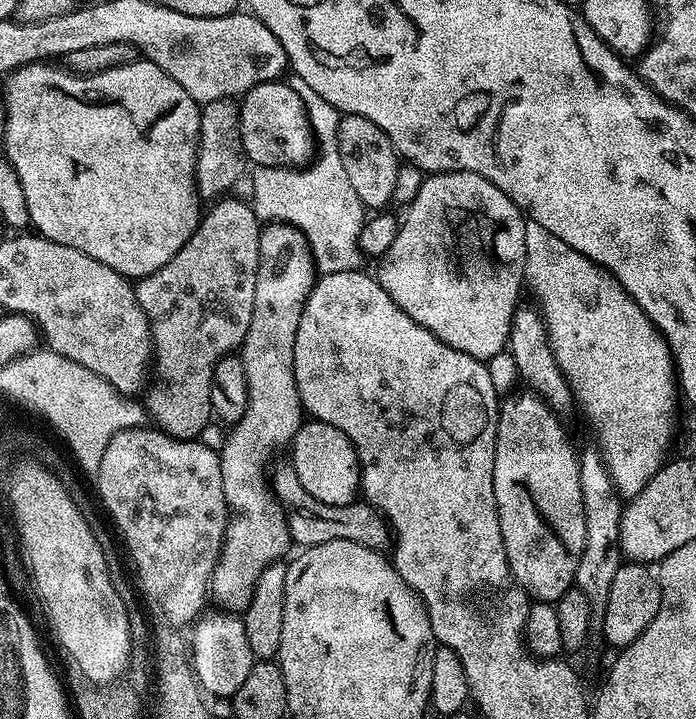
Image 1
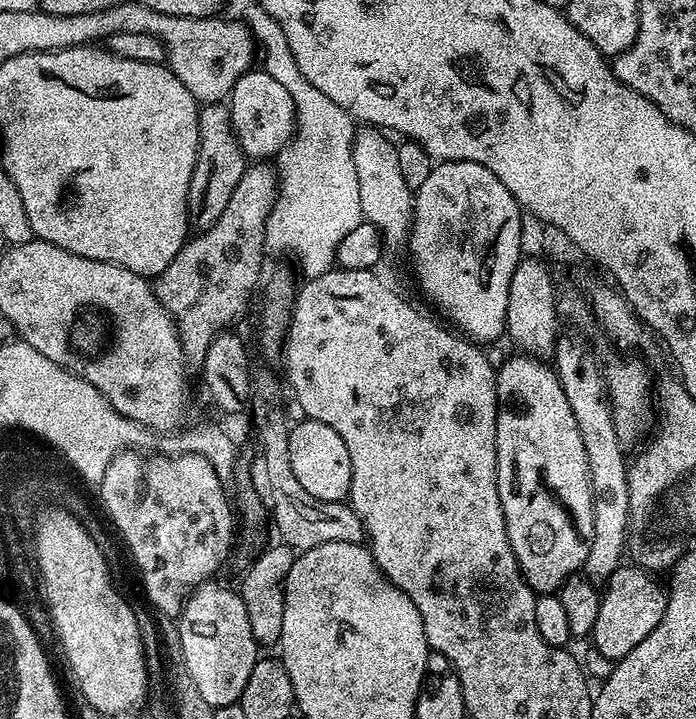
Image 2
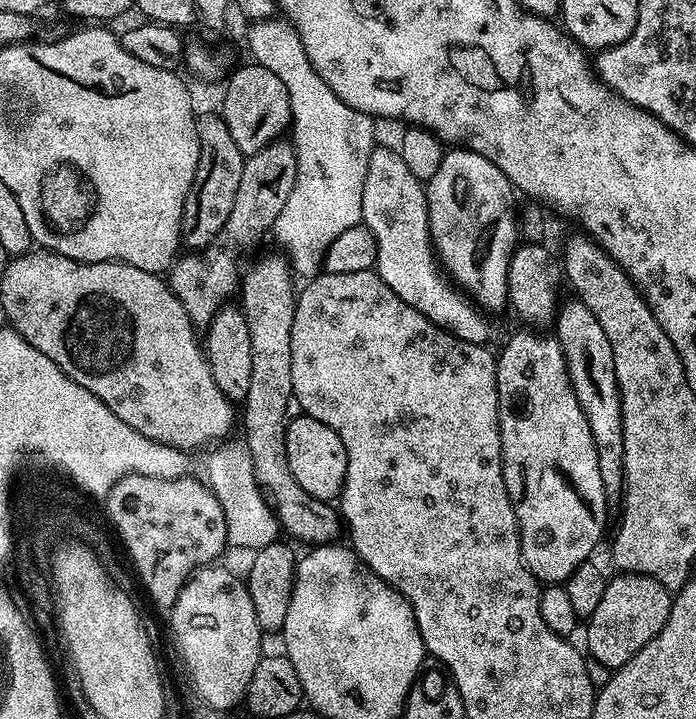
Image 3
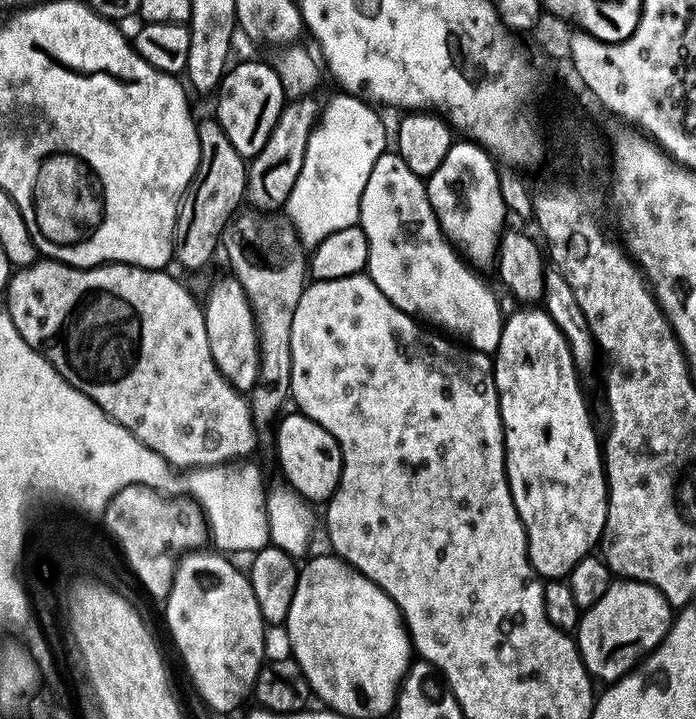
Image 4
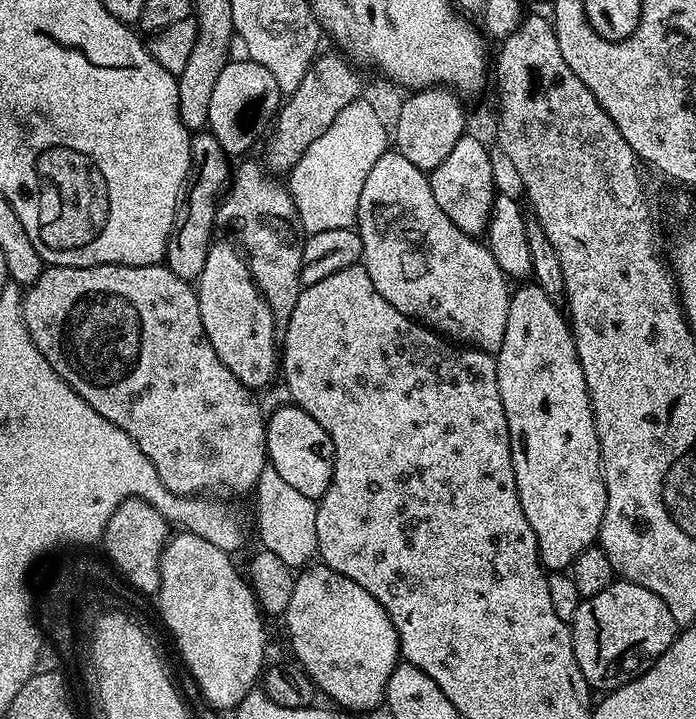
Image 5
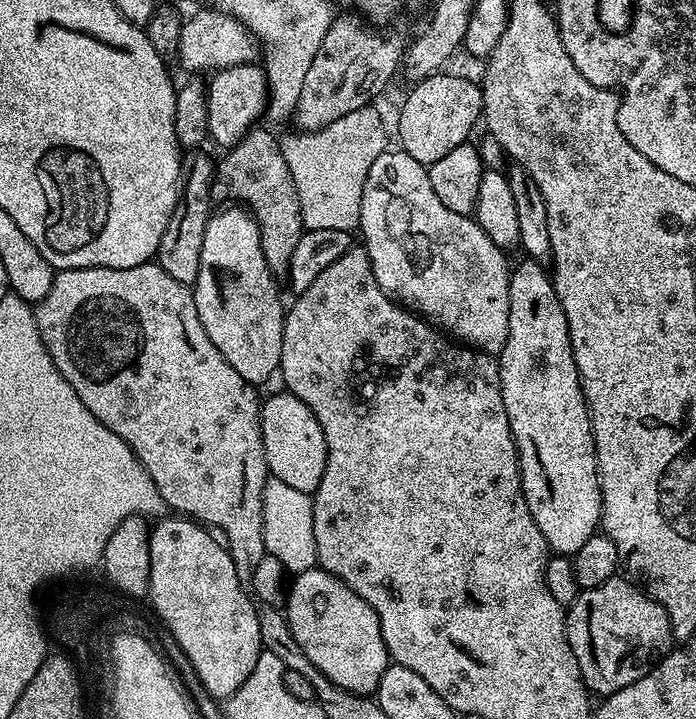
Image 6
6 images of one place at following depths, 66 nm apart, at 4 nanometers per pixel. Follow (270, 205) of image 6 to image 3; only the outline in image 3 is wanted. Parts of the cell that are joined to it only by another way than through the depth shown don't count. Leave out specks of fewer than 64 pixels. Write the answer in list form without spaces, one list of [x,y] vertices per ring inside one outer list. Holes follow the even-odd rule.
[[[276,250],[258,257],[249,268],[243,269],[240,277],[238,304],[246,318],[246,326],[250,330],[250,390],[246,390],[246,398],[242,402],[242,424],[244,420],[242,443],[248,448],[250,462],[254,462],[254,478],[264,494],[264,499],[275,512],[276,521],[279,522],[283,535],[285,537],[293,536],[293,538],[288,538],[293,541],[301,540],[302,543],[308,544],[304,546],[319,546],[331,544],[339,537],[336,536],[339,532],[341,535],[342,517],[331,503],[316,500],[310,494],[306,494],[294,482],[294,476],[290,474],[290,468],[286,462],[286,430],[290,419],[288,400],[290,404],[293,399],[292,375],[290,374],[290,334],[294,326],[294,310],[298,295],[297,285],[292,285],[292,280],[294,281],[294,273],[288,257]]]

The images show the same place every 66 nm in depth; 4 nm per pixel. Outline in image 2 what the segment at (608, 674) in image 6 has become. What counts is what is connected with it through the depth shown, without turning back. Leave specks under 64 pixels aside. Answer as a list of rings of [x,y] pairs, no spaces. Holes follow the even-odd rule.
[[[621,566],[610,574],[602,588],[600,605],[598,606],[598,618],[594,622],[594,630],[590,637],[590,643],[596,647],[600,656],[605,656],[609,662],[615,662],[626,658],[658,622],[662,622],[662,614],[666,614],[666,602],[668,594],[663,583],[659,584],[653,573],[639,567]]]

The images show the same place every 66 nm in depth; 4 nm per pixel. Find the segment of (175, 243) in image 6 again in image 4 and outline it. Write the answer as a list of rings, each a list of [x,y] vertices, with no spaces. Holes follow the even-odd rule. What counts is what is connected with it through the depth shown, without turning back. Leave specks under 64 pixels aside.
[[[214,118],[201,119],[198,130],[198,170],[186,190],[178,210],[176,244],[172,247],[175,263],[184,268],[204,268],[222,244],[224,227],[236,214],[248,190],[248,170],[245,157],[230,146],[230,138]]]

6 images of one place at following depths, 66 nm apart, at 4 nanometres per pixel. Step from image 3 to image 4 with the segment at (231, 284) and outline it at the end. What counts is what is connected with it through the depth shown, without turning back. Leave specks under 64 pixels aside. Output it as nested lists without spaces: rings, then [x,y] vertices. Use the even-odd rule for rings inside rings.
[[[296,98],[285,103],[280,111],[274,130],[270,130],[270,138],[266,138],[266,146],[258,155],[247,161],[248,190],[246,200],[256,210],[280,210],[288,203],[290,190],[294,190],[294,182],[298,182],[298,174],[302,174],[302,158],[306,158],[306,142],[310,138],[322,107],[316,98]]]

